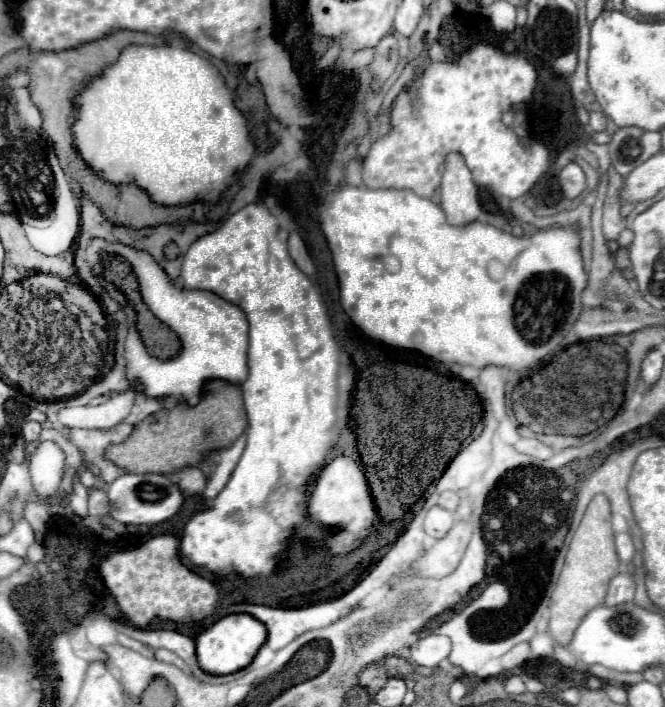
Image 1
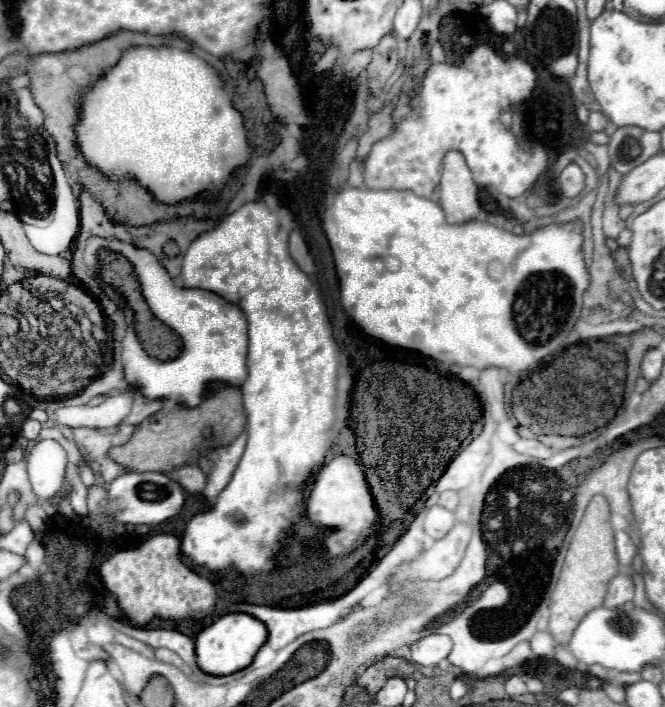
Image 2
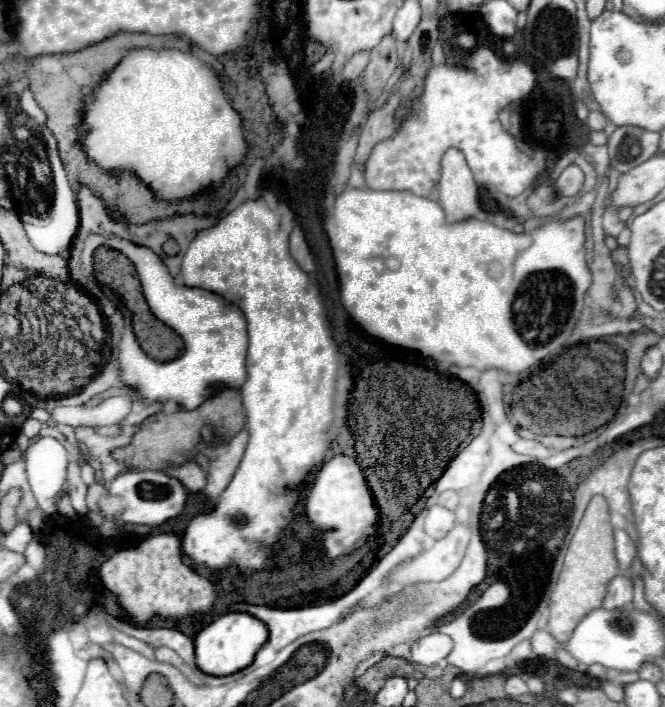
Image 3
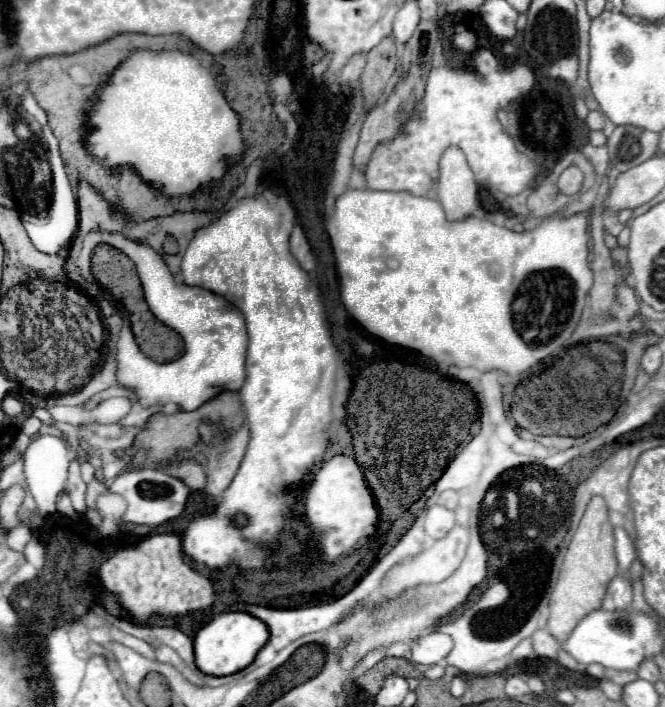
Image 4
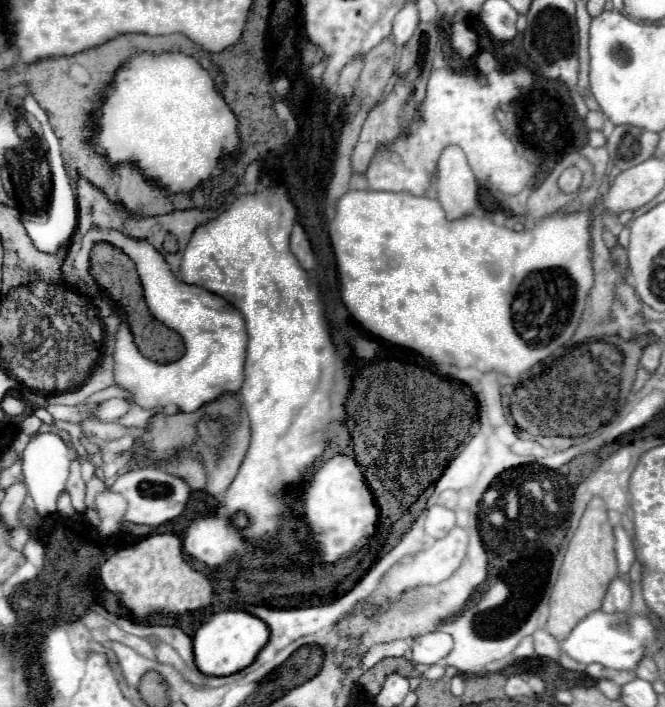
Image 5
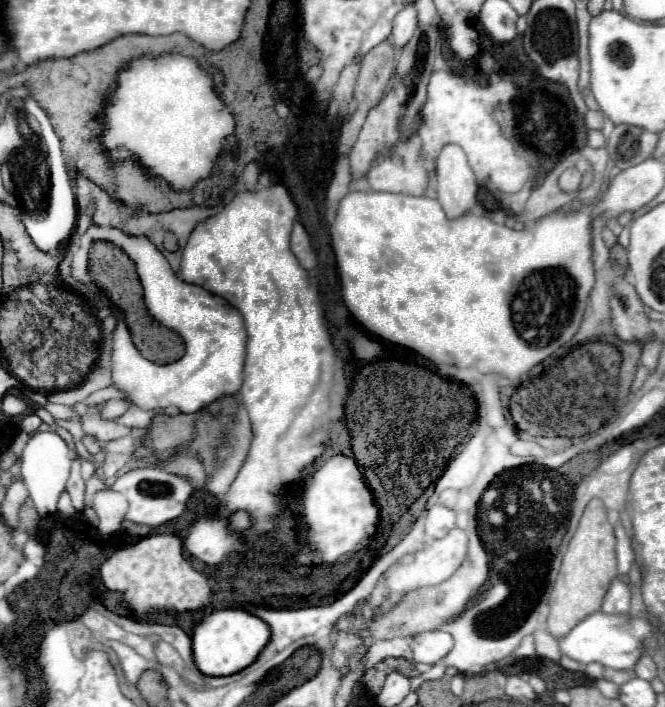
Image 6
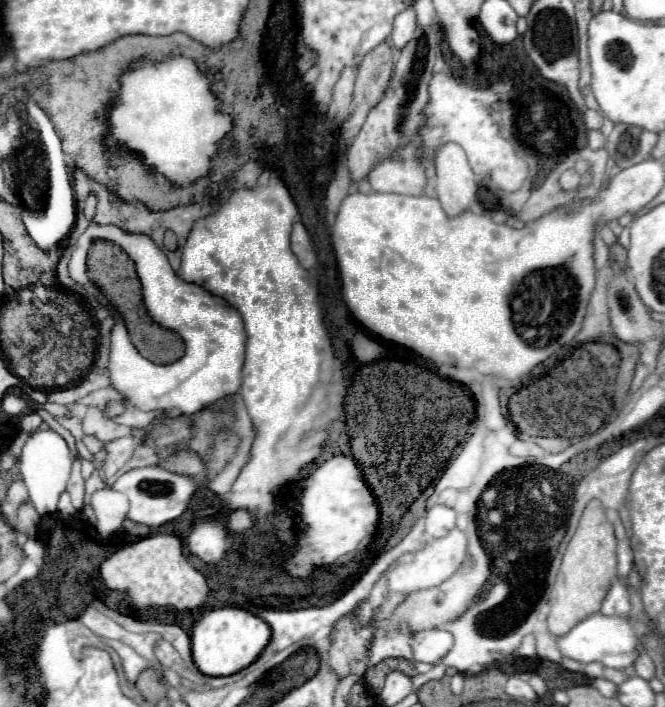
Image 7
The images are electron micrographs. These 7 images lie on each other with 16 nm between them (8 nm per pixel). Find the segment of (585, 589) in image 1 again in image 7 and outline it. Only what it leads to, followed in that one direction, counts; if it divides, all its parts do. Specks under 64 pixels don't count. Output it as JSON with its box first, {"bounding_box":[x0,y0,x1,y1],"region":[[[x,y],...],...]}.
{"bounding_box":[548,500,616,636],"region":[[[592,500],[578,524],[576,534],[568,542],[566,554],[562,558],[560,572],[556,576],[552,596],[550,596],[550,614],[548,630],[554,636],[564,636],[584,618],[596,614],[602,606],[602,600],[616,578],[616,536],[614,528],[608,522],[604,508],[598,500]]]}

